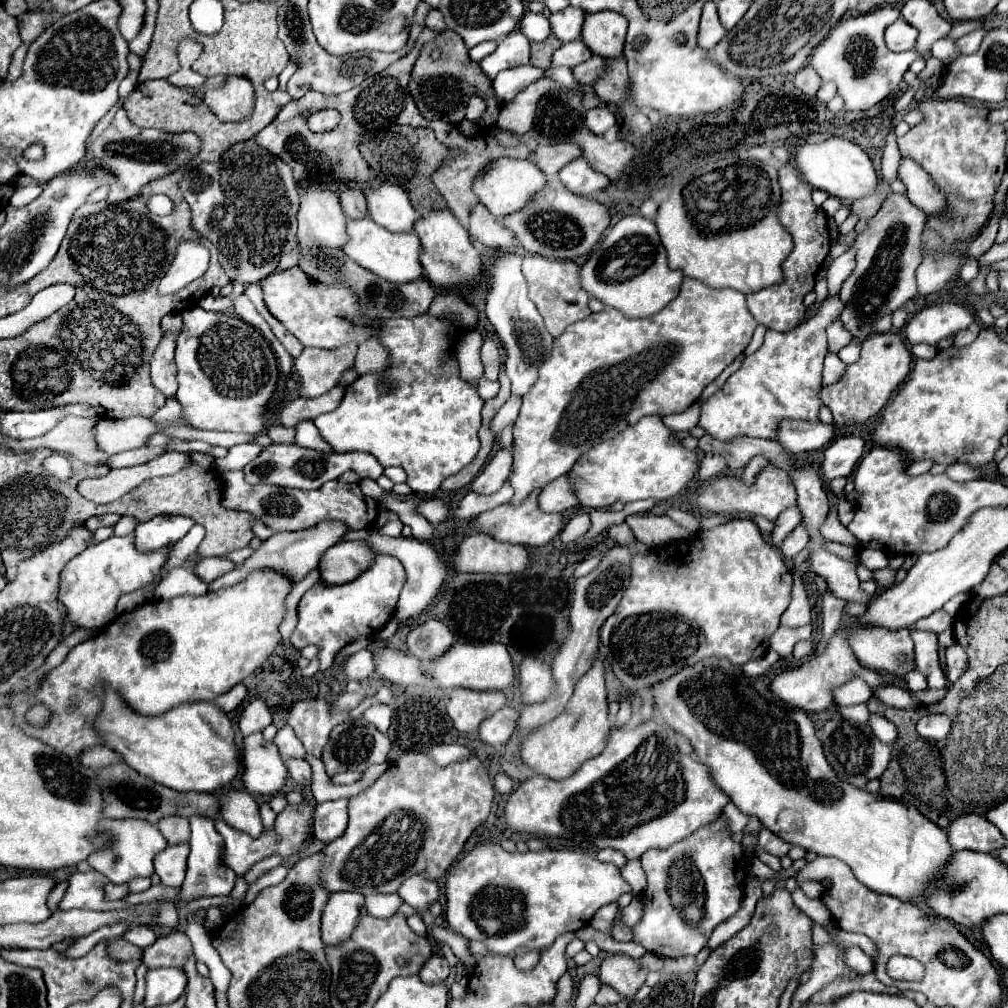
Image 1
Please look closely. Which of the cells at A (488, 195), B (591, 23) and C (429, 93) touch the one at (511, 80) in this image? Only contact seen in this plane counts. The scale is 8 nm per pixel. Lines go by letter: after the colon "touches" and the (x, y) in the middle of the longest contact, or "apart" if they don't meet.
A: apart
B: apart
C: touches (494, 93)

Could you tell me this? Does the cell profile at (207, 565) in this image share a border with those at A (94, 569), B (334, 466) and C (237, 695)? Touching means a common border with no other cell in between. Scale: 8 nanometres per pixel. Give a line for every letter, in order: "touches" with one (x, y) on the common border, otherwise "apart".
A: apart
B: apart
C: apart

